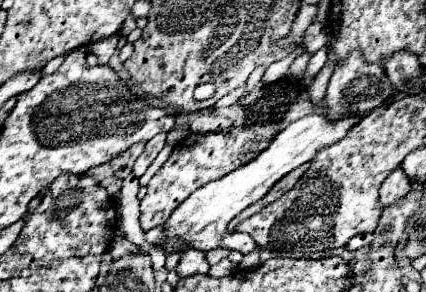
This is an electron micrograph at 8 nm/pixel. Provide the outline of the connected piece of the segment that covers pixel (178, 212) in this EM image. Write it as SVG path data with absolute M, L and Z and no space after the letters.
M361 112L341 116L339 120L331 120L325 114L309 114L299 118L297 122L289 124L283 132L279 132L273 140L273 144L263 150L255 160L249 164L237 168L229 176L223 176L211 184L205 184L203 188L195 190L183 204L179 204L169 220L163 224L163 242L155 244L165 250L165 254L171 252L183 252L185 248L195 248L201 252L209 252L213 248L227 248L227 250L239 250L243 254L253 250L253 240L245 234L229 234L227 226L229 222L241 214L247 206L259 202L271 188L277 184L283 176L287 176L291 170L299 168L301 164L313 160L313 156L331 144L337 144L347 136L347 132L363 118Z

